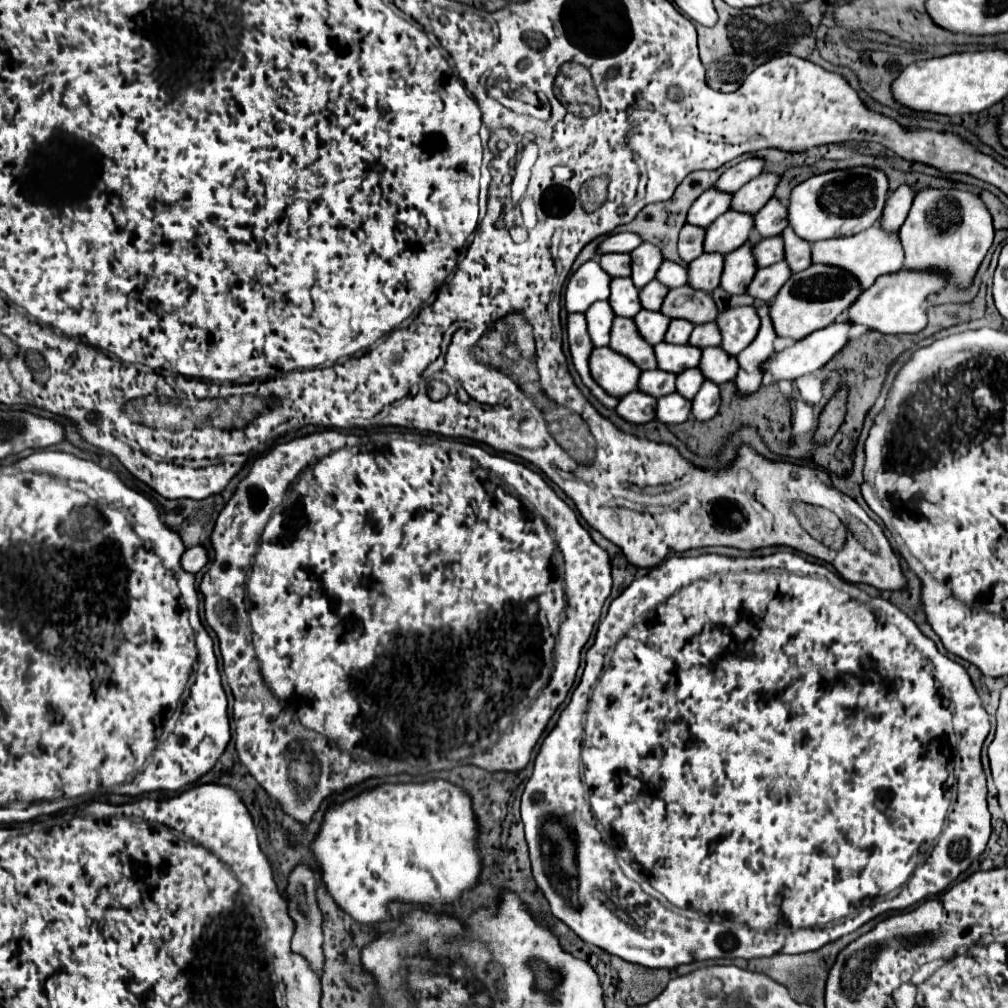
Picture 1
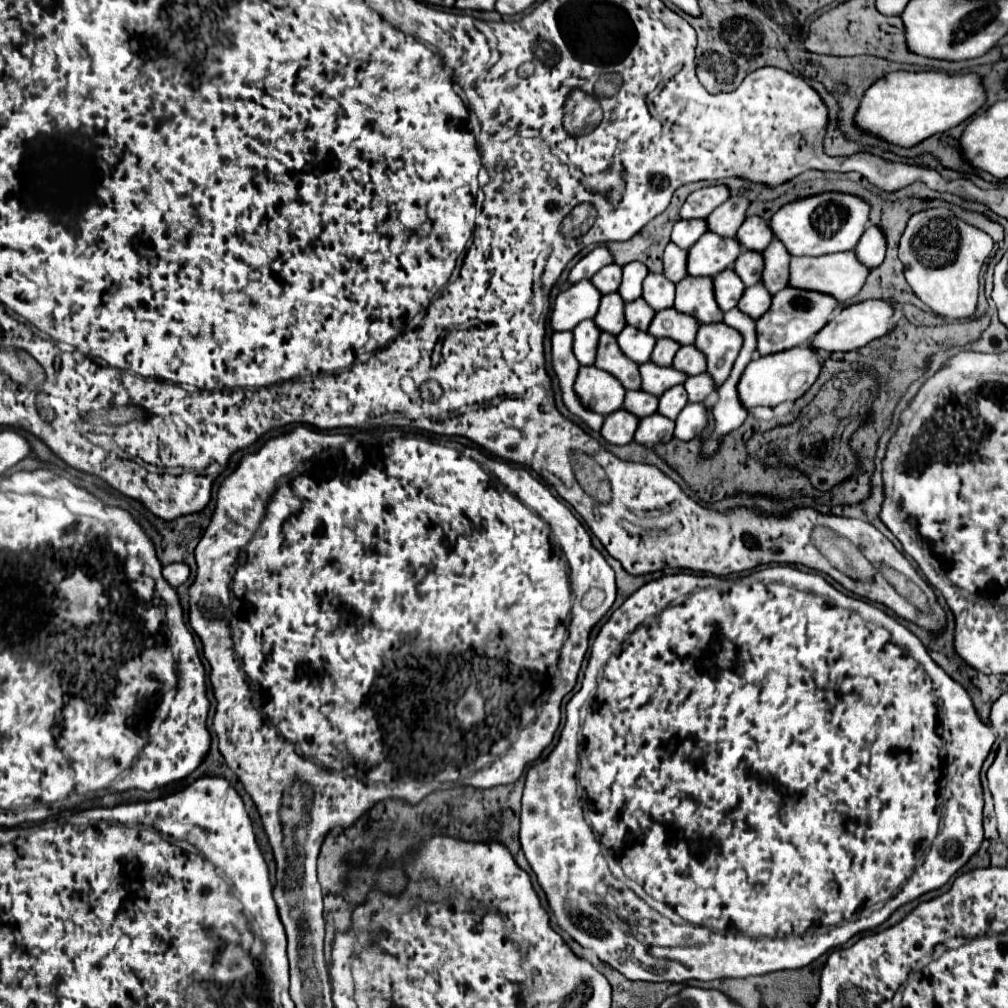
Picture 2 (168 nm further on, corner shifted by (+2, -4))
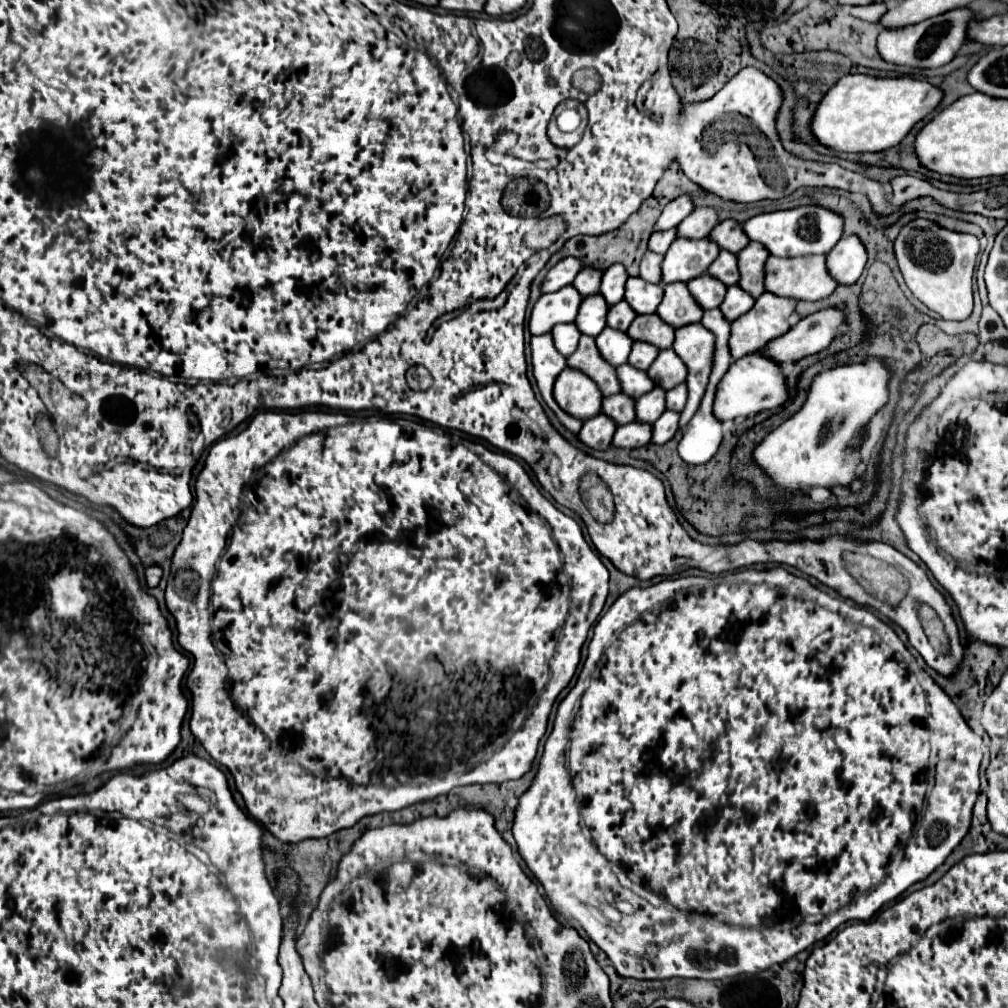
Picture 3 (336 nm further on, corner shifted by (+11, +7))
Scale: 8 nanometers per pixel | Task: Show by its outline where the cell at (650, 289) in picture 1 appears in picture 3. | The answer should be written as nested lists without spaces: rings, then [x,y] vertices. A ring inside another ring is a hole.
[[[624,299],[608,309],[608,325],[616,327],[616,329],[622,329],[622,331],[628,329],[628,325],[632,323],[634,317],[636,315],[632,313],[632,307]]]

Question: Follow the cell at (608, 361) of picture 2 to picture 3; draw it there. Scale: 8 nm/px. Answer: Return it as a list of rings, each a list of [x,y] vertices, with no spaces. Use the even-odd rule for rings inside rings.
[[[582,335],[580,345],[574,351],[574,355],[568,357],[568,367],[580,369],[590,379],[596,381],[602,395],[612,395],[620,391],[620,381],[616,377],[616,367],[608,365],[604,357],[600,357],[600,351],[596,349],[596,339]]]

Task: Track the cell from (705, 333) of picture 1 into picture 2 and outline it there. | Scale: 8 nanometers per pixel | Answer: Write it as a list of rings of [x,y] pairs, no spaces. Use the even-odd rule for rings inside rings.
[[[685,346],[685,348],[677,350],[671,366],[679,372],[685,372],[687,376],[697,376],[697,374],[705,372],[705,356],[701,356],[701,352],[697,352],[697,348]]]

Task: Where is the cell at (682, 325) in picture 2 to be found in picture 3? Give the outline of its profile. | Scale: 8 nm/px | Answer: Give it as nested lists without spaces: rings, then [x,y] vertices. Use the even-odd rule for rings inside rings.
[[[656,313],[638,315],[626,333],[634,341],[648,341],[648,343],[656,345],[658,349],[672,347],[672,337],[674,337],[672,325],[664,325],[664,321],[660,321],[660,317],[656,317]]]

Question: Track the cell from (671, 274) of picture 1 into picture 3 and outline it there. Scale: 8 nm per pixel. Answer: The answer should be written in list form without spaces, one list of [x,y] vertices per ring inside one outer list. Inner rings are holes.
[[[630,277],[626,281],[626,295],[624,299],[630,303],[630,307],[642,315],[642,313],[656,313],[660,301],[662,301],[664,289],[662,285],[652,285],[644,281],[642,277]]]

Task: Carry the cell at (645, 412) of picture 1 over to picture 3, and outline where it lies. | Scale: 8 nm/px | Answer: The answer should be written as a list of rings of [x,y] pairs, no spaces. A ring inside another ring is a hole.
[[[598,413],[596,417],[590,417],[584,421],[578,437],[588,447],[604,451],[610,447],[614,431],[616,431],[616,425],[612,425],[612,419],[604,417],[604,413]]]

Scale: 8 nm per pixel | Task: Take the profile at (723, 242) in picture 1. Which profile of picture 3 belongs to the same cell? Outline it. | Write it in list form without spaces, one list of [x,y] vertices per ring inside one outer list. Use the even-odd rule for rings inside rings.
[[[708,237],[700,241],[676,239],[664,255],[662,263],[662,279],[666,283],[674,281],[690,281],[692,277],[702,275],[712,261],[718,257],[720,249],[708,241]]]

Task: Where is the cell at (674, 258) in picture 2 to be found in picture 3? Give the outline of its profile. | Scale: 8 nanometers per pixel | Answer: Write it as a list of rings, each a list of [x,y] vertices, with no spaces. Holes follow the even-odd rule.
[[[646,251],[640,263],[640,277],[650,283],[660,283],[662,281],[662,261],[664,261],[664,255]]]

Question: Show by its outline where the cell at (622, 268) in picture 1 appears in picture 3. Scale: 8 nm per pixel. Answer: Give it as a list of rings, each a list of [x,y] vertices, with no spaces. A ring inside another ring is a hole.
[[[584,267],[576,275],[576,279],[574,279],[574,287],[580,291],[582,297],[594,295],[600,289],[600,277],[602,277],[602,271],[600,269],[588,269],[588,267]]]

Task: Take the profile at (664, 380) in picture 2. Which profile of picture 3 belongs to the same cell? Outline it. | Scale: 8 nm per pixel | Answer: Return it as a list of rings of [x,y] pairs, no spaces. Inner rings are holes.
[[[620,365],[618,369],[618,379],[622,383],[622,391],[626,395],[630,395],[632,399],[638,399],[642,397],[644,393],[648,393],[654,385],[652,385],[652,377],[648,377],[646,371],[640,371],[632,365]]]

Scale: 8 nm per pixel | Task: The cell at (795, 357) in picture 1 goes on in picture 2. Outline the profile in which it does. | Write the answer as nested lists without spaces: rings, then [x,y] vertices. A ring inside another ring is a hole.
[[[799,346],[799,348],[793,348],[793,350],[761,356],[757,360],[751,360],[749,366],[745,368],[745,372],[743,372],[743,376],[737,384],[739,400],[741,400],[745,410],[753,410],[757,406],[775,408],[775,406],[789,402],[789,400],[795,402],[817,380],[819,370],[821,370],[821,362],[817,360],[813,348],[809,348],[809,346]]]

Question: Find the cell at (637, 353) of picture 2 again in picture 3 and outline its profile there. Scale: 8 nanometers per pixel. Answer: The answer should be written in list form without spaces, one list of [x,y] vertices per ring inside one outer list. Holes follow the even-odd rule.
[[[604,329],[598,337],[596,337],[596,345],[602,353],[602,357],[612,363],[614,367],[622,365],[628,361],[630,349],[632,349],[632,339],[628,339],[628,333],[620,333],[620,329]]]

